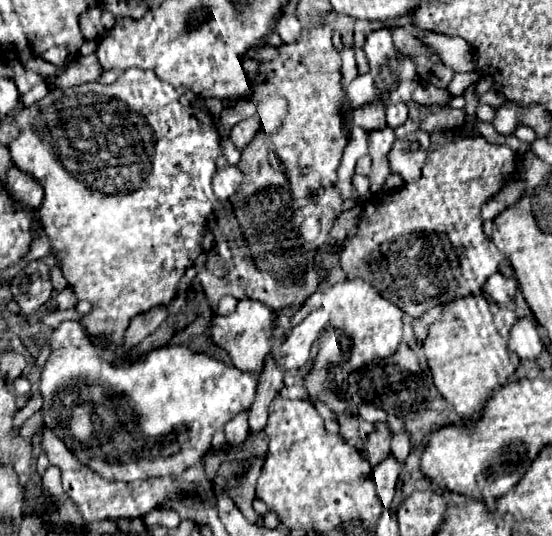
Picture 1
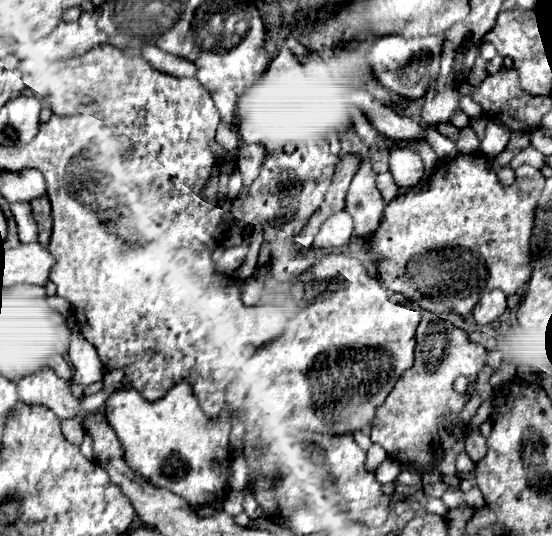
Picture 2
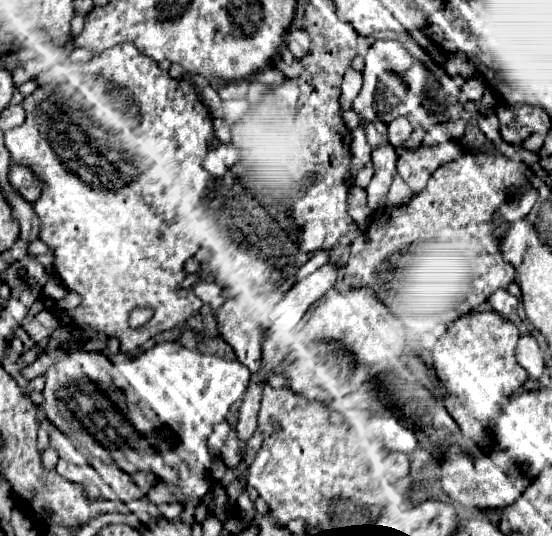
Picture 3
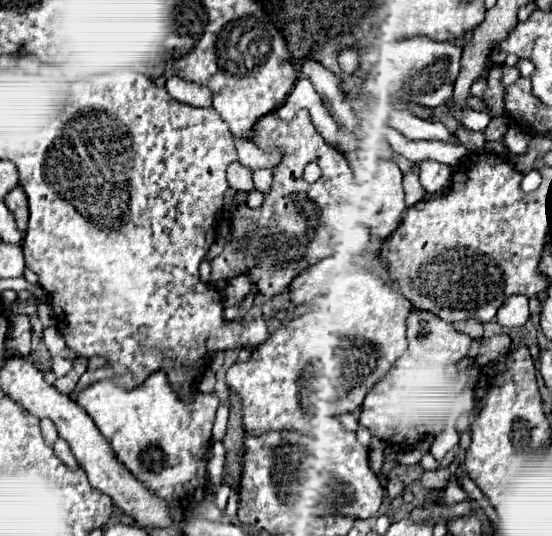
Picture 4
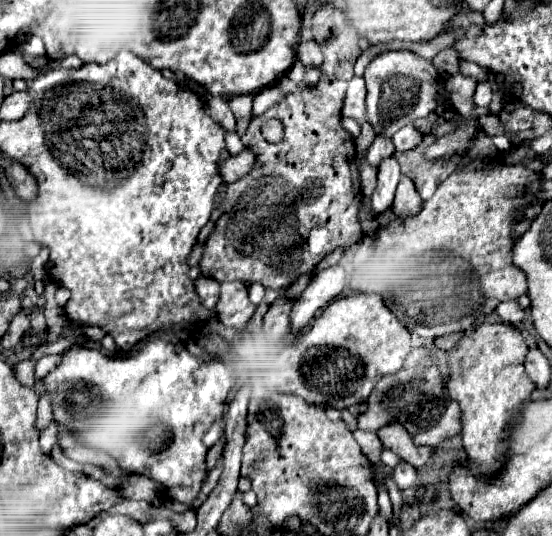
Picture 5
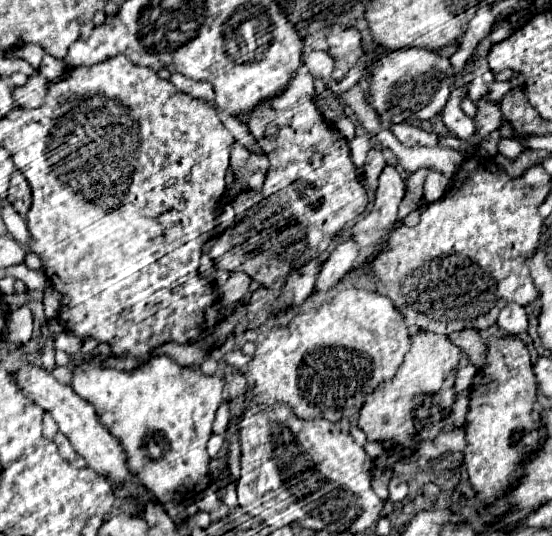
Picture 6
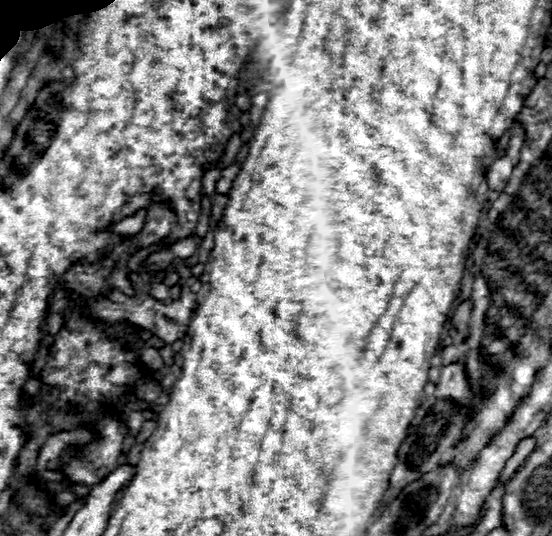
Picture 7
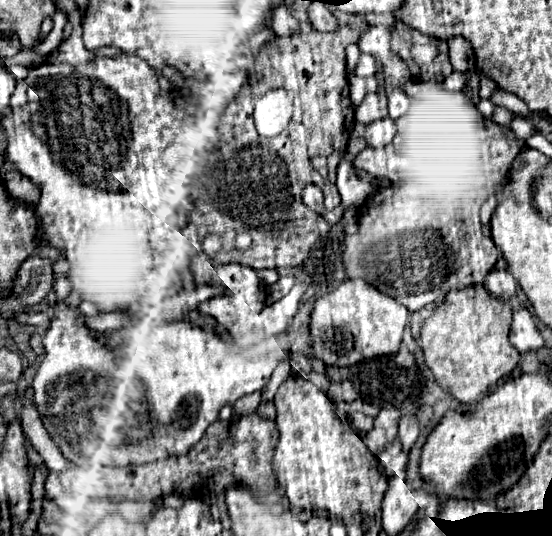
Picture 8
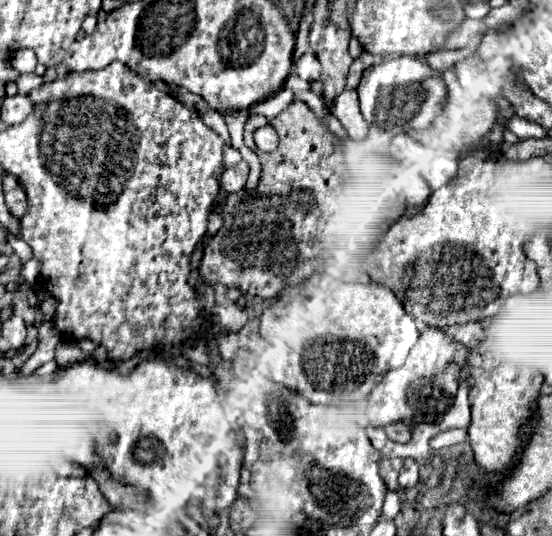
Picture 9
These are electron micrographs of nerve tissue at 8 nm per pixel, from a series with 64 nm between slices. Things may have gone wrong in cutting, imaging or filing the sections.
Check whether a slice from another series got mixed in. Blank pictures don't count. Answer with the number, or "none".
7

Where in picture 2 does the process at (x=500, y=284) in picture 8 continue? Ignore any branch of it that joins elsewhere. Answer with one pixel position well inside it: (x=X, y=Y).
(x=491, y=309)

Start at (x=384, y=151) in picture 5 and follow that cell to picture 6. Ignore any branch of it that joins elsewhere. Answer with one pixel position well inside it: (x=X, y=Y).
(x=375, y=163)

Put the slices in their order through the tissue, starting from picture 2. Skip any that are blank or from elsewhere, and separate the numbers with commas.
2, 4, 6, 9, 5, 3, 1, 8

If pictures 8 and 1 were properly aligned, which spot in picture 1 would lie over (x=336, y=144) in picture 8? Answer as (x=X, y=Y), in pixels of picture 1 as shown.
(x=334, y=146)

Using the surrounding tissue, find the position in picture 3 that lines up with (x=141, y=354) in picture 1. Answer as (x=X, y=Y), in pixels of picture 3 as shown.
(x=139, y=343)

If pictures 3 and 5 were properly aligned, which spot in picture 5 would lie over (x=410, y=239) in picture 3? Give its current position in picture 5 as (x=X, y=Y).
(x=415, y=246)

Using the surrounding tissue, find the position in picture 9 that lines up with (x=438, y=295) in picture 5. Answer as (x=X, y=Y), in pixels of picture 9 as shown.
(x=445, y=287)

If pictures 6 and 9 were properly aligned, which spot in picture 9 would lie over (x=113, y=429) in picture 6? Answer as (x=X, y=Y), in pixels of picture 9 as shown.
(x=106, y=437)

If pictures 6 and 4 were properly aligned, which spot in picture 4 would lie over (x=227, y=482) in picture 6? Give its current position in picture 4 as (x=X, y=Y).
(x=225, y=492)

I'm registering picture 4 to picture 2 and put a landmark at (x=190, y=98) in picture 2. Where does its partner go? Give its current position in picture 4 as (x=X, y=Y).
(x=209, y=124)

